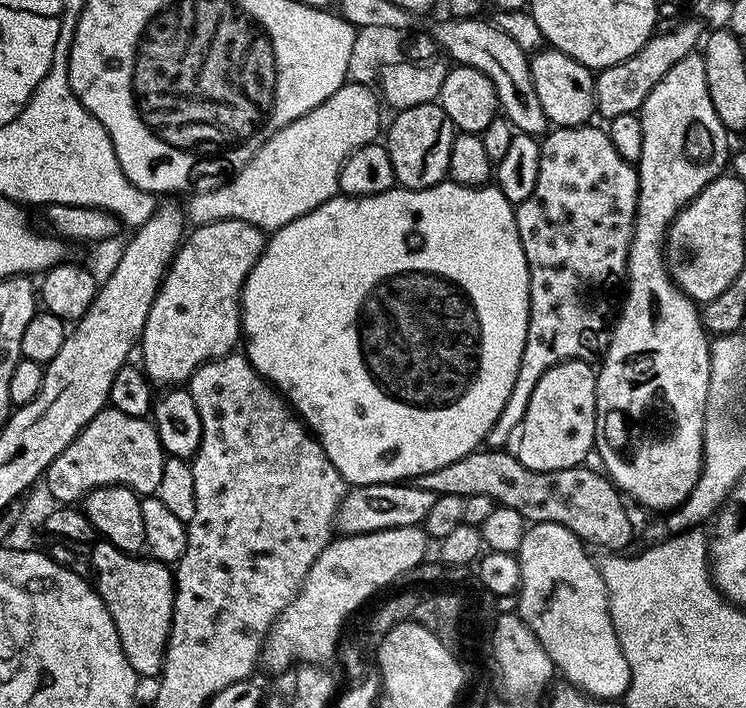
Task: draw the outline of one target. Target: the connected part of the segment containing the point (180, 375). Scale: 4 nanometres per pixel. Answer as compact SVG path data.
M241 220L198 224L185 235L172 263L168 265L168 271L164 273L164 281L156 291L150 314L146 314L146 326L140 335L138 356L140 352L144 359L142 371L153 385L183 385L203 364L230 355L237 347L236 343L241 343L240 294L244 291L250 270L264 252L265 243L266 236L261 229Z

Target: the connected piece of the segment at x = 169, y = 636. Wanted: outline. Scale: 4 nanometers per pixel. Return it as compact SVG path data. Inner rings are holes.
M101 539L91 551L92 564L100 571L98 591L114 618L132 669L140 678L159 677L173 639L174 617L178 612L178 584L176 588L172 581L173 569L155 558L131 556L106 539Z

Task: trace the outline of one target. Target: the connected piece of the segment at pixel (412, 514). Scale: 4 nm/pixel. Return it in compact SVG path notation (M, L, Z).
M415 482L352 486L345 491L344 501L340 504L338 528L346 536L374 534L380 530L394 530L402 526L414 528L427 521L436 499L436 493L422 490L422 486Z

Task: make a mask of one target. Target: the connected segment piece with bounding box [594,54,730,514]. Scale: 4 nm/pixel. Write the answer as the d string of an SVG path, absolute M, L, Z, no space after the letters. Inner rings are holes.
M693 54L682 58L682 62L674 62L670 70L656 83L654 90L646 98L646 102L640 107L638 113L640 126L642 128L642 154L638 161L638 175L640 185L638 186L638 198L636 199L636 217L632 223L632 240L628 243L628 267L626 269L626 285L628 293L624 296L624 305L619 305L618 315L610 328L608 346L602 353L602 359L598 364L596 374L596 442L594 445L595 455L600 455L603 471L609 480L620 489L621 493L633 496L644 508L649 508L652 512L668 514L685 504L688 495L694 490L701 472L704 470L704 411L708 405L708 391L710 390L710 336L706 331L702 321L702 312L697 301L691 300L684 295L672 282L672 277L668 275L666 267L666 257L663 253L668 225L672 219L680 213L690 200L693 200L705 186L717 176L725 171L726 161L730 156L728 139L730 133L725 128L724 123L714 114L713 103L710 102L710 92L706 86L706 72L704 70L704 57L700 54Z

